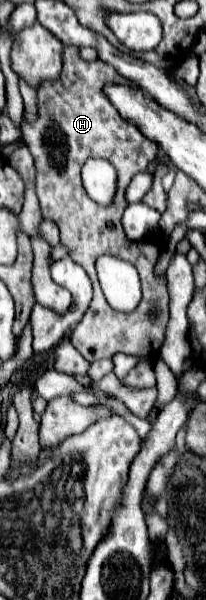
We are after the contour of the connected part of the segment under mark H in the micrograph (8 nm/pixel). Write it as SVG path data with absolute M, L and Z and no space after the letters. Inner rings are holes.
M65 47L63 69L61 69L59 79L43 81L37 89L37 109L39 109L37 119L33 123L27 123L27 121L21 123L23 141L29 147L35 159L35 167L37 167L37 197L41 201L41 215L43 219L53 221L57 227L59 227L59 215L123 215L123 211L127 209L125 193L127 193L131 177L139 171L145 171L157 159L159 145L147 139L131 121L119 115L119 111L103 95L103 87L107 85L127 85L131 89L139 89L135 87L135 83L127 83L127 79L123 79L113 67L107 67L107 63L99 63L99 59L83 61L79 57L77 47ZM91 158L107 159L109 163L113 163L113 167L119 173L119 191L111 207L103 207L91 201L81 185L81 167Z

